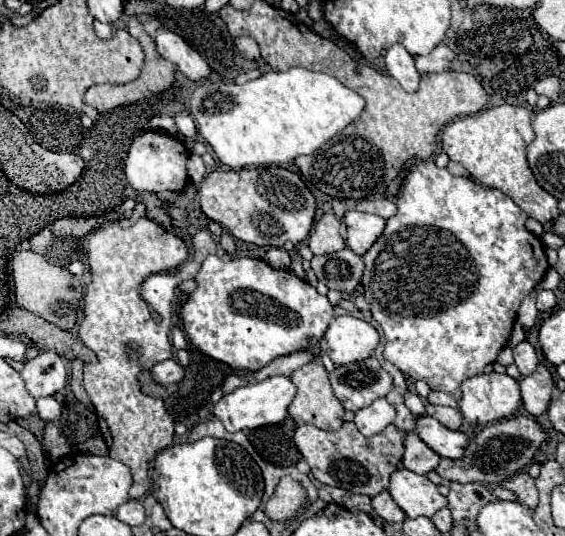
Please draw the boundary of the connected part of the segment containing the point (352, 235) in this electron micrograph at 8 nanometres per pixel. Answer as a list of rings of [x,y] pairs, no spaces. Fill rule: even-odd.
[[[348,211],[346,213],[346,225],[348,225],[348,247],[356,255],[364,255],[376,239],[382,235],[386,227],[386,219],[380,215],[370,215],[370,213],[360,213],[360,211]]]

